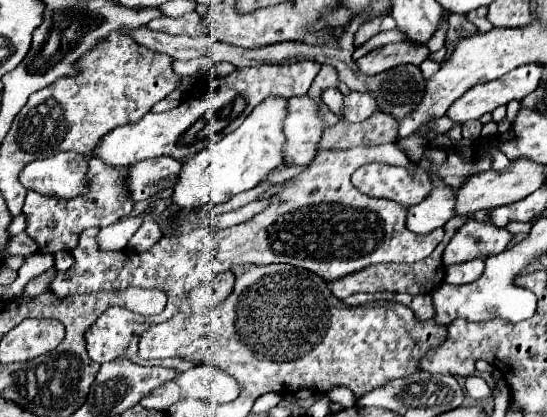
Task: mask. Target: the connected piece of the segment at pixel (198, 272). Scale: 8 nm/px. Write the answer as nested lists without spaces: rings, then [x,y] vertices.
[[[385,143],[381,147],[359,145],[341,151],[321,149],[313,163],[289,185],[279,189],[273,195],[271,203],[249,221],[233,225],[229,229],[197,227],[191,233],[173,235],[173,239],[159,239],[149,251],[143,253],[99,251],[95,241],[99,229],[91,227],[89,231],[85,231],[85,235],[81,235],[79,245],[73,251],[75,265],[65,273],[59,271],[55,275],[51,283],[51,293],[65,297],[75,293],[119,291],[125,287],[163,289],[169,301],[161,315],[143,317],[121,307],[111,307],[104,312],[86,331],[87,353],[99,365],[125,357],[137,365],[163,365],[177,371],[187,371],[193,367],[193,363],[187,359],[141,359],[137,355],[139,337],[151,325],[169,321],[177,311],[189,313],[189,291],[199,285],[207,285],[217,273],[229,271],[231,265],[291,263],[323,277],[325,281],[333,281],[375,263],[415,263],[433,253],[433,249],[443,239],[443,229],[437,229],[429,235],[411,233],[405,227],[407,211],[403,207],[397,207],[397,203],[389,199],[381,201],[355,191],[355,187],[351,185],[353,171],[371,161],[401,167],[409,165],[407,155],[399,151],[399,147],[393,143]]]

